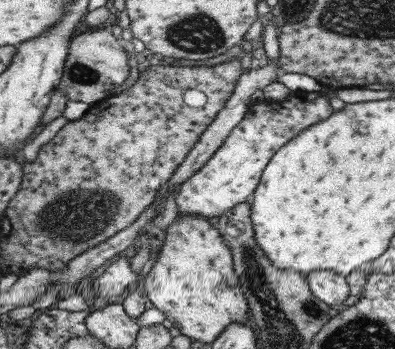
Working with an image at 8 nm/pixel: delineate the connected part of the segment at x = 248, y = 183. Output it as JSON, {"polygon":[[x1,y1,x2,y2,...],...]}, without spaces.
{"polygon":[[290,91,283,100,249,102,243,119,231,129,209,160,181,183,174,197,177,216,199,215,208,220,243,203,252,195,271,156,297,133,320,123,331,113,327,96,319,92]]}

